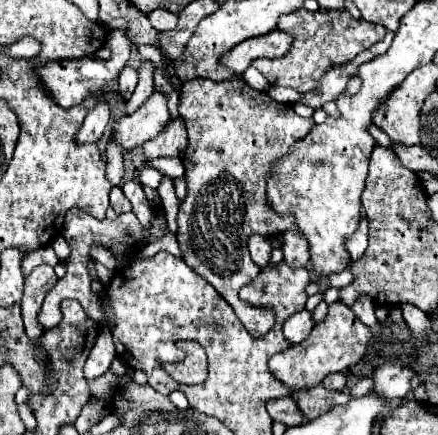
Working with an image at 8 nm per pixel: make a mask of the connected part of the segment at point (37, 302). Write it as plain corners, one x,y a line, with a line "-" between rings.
39,266
31,272
31,276
25,278
25,292
21,300
23,308
23,322
25,322
25,332
31,340
37,340
43,334
43,326
37,320
37,314
41,310
45,294
55,286
57,276
51,266

